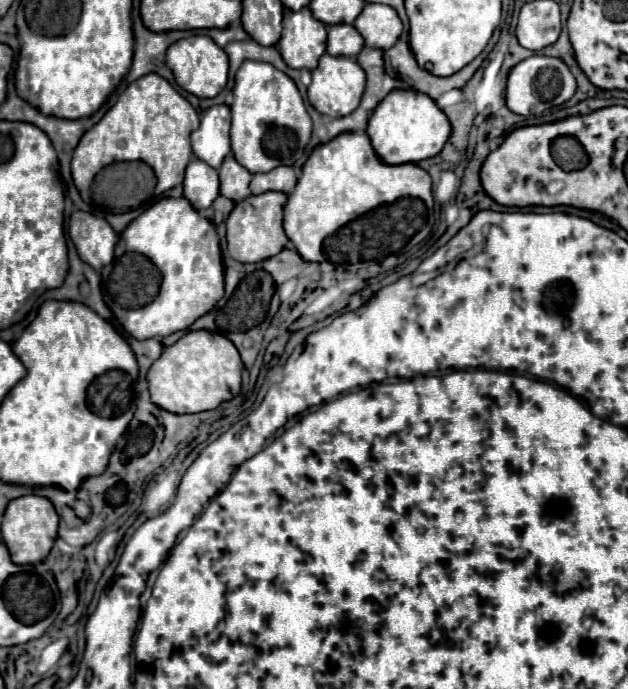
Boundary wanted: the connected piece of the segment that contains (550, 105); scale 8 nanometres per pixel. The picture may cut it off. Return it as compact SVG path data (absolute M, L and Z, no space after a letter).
M533 55L521 63L517 63L509 71L507 79L507 107L517 115L541 115L545 111L557 109L565 101L569 101L575 93L575 77L569 67L555 57Z

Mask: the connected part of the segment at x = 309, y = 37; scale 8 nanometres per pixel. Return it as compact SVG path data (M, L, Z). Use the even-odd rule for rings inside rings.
M305 7L301 11L283 11L283 35L277 43L285 63L295 69L315 69L319 57L325 53L325 41L327 41L327 27L313 19L311 11Z

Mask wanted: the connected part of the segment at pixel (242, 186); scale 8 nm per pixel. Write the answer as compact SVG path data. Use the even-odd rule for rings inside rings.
M227 155L221 169L219 169L219 179L221 179L221 195L231 199L231 201L241 201L251 195L249 183L251 183L251 173L241 167L233 155Z

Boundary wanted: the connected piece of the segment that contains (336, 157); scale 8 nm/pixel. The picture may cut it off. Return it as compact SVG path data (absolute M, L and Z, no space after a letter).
M341 133L333 141L315 147L313 153L309 155L307 163L303 165L303 173L301 173L293 193L289 195L287 205L285 205L283 227L285 227L287 237L295 245L297 253L305 261L325 261L323 251L321 251L321 245L323 245L325 237L335 233L345 223L361 217L363 213L367 213L367 211L371 211L379 205L393 203L395 199L401 199L401 197L417 197L431 209L433 207L433 197L431 197L431 177L429 177L429 173L423 171L419 165L413 165L413 163L385 165L375 155L375 151L371 147L371 141L365 133Z

